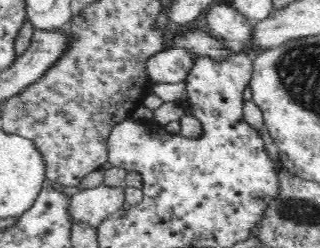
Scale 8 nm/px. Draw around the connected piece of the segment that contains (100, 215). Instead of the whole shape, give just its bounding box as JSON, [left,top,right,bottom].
[69,185,125,229]

